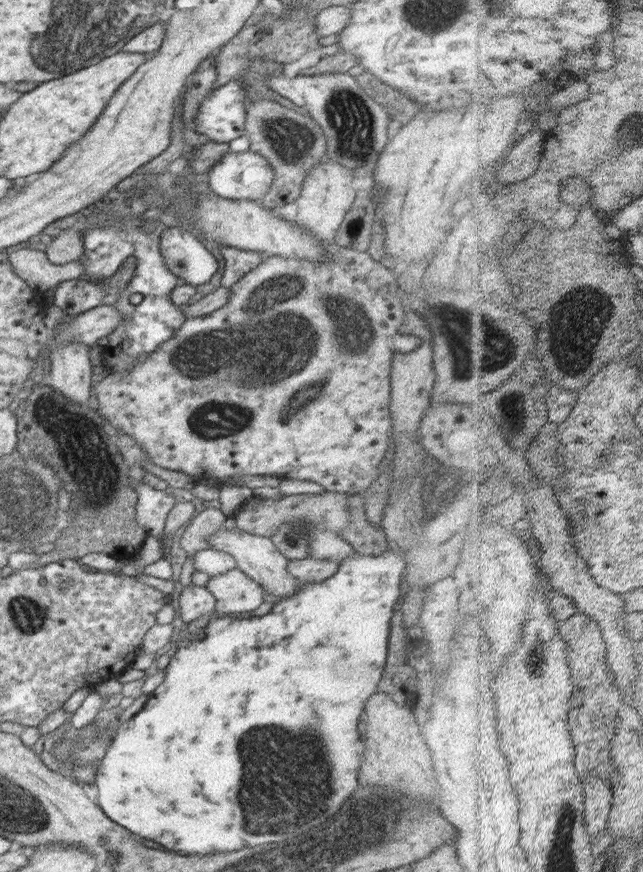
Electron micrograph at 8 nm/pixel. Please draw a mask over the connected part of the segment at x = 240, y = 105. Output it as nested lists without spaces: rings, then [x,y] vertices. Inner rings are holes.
[[[232,79],[215,88],[201,102],[195,118],[195,131],[206,138],[206,142],[229,144],[244,135],[247,96],[242,83],[242,80]]]

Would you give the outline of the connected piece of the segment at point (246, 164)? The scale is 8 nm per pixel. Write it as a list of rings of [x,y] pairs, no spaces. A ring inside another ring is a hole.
[[[250,150],[227,152],[206,175],[216,195],[232,200],[261,201],[274,182],[274,169],[268,160]]]

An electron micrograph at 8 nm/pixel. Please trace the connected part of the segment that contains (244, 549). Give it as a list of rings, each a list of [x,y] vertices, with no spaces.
[[[222,526],[207,538],[207,543],[210,544],[210,549],[221,550],[233,556],[237,567],[242,572],[255,580],[264,592],[273,593],[279,599],[293,593],[300,585],[298,580],[288,572],[287,566],[290,560],[276,548],[271,537],[258,536],[237,526],[233,528]]]

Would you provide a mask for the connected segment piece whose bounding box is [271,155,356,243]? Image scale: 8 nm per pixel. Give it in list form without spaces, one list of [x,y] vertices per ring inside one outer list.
[[[325,155],[306,176],[300,197],[293,203],[275,207],[271,211],[290,223],[294,221],[294,225],[298,225],[298,227],[303,226],[315,238],[331,243],[344,220],[345,214],[351,209],[350,206],[356,198],[356,190],[351,187],[354,179],[353,172],[354,169],[348,168]]]

